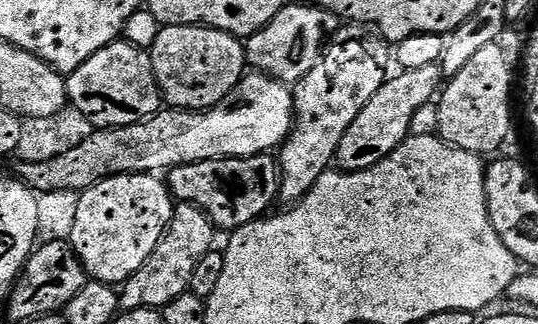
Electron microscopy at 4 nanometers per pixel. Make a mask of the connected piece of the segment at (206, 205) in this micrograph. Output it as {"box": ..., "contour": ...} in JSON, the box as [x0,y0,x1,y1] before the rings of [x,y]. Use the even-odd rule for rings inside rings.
{"box":[169,154,283,230],"contour":[[[271,154],[182,164],[170,169],[169,176],[174,199],[196,204],[219,230],[234,230],[266,217],[271,210],[267,208],[274,206],[275,199],[280,199],[283,182],[279,161]]]}

